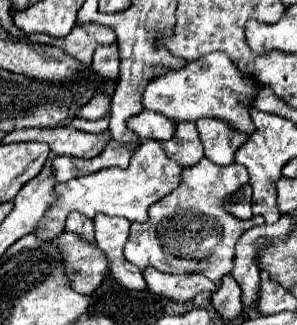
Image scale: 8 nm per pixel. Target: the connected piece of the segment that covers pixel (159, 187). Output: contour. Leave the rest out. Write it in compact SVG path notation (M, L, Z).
M146 141L138 147L136 155L132 155L130 165L126 169L104 169L86 177L76 177L66 183L58 183L54 187L58 195L56 203L48 207L48 211L38 221L32 233L40 241L54 239L64 231L66 217L72 211L80 211L90 219L94 219L96 213L104 213L104 215L124 217L130 223L134 221L144 223L148 219L148 207L180 185L180 173L182 173L182 167L178 163L172 163L172 159L164 157L164 151L158 141Z

